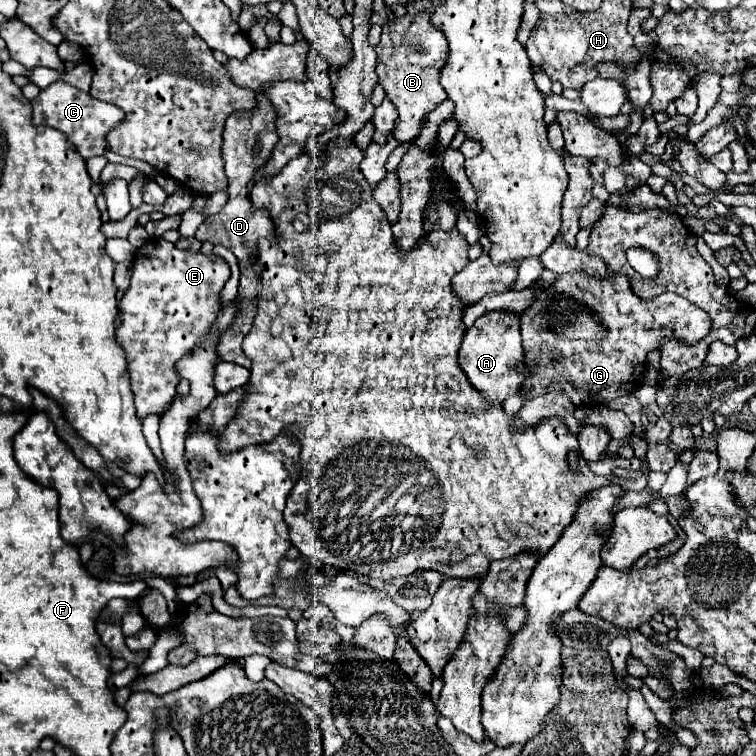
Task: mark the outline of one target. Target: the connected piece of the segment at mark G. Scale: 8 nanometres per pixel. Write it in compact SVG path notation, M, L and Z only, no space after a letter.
M564 274L564 278L558 278L554 282L554 288L560 288L562 296L572 298L580 302L580 306L588 308L588 312L604 328L608 328L608 336L600 342L570 342L550 332L551 321L547 315L538 314L532 320L522 318L522 346L526 350L524 364L530 368L530 376L524 380L520 392L524 392L528 400L546 392L562 392L570 398L574 406L598 406L604 402L612 402L620 396L628 396L642 382L642 374L646 368L644 364L646 354L650 350L658 350L664 338L676 338L684 342L686 346L692 346L700 342L710 332L710 326L712 326L710 316L702 308L698 308L696 304L688 302L686 298L678 294L661 294L646 301L636 298L636 294L632 294L628 286L628 278L616 278L616 282L612 282L612 278L606 276L606 280L600 282L600 278L588 278L588 274Z

